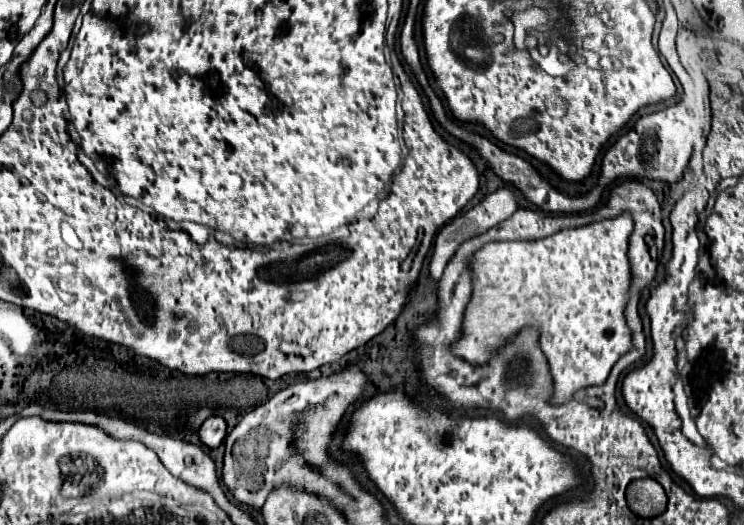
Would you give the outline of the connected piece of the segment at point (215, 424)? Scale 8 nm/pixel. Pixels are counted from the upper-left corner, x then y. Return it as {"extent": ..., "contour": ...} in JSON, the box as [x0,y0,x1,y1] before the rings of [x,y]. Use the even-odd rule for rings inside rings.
{"extent":[200,415,226,449],"contour":[[[214,415],[214,417],[208,417],[202,423],[202,427],[200,427],[200,441],[206,447],[210,447],[210,449],[218,447],[224,441],[224,437],[226,437],[226,421],[222,417]]]}

